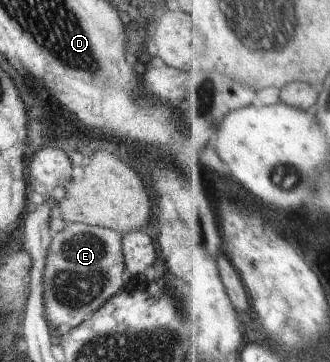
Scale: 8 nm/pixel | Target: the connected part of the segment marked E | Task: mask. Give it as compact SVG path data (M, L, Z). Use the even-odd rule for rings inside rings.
M69 222L59 232L51 235L47 247L45 266L42 274L43 302L46 319L50 328L61 330L59 325L74 327L88 319L108 298L120 291L127 278L121 252L121 234L110 228L88 226L80 222Z

